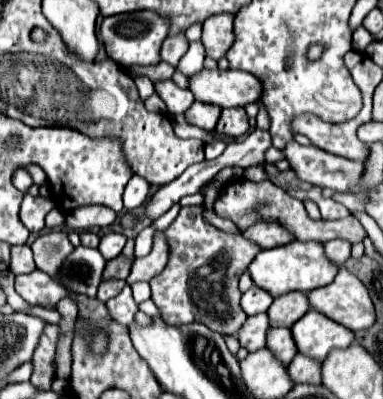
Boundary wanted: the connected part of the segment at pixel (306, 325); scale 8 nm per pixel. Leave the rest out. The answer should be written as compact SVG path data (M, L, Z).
M310 309L292 327L292 335L300 353L324 361L330 349L346 349L354 341L354 333L344 325L332 321L316 309Z

